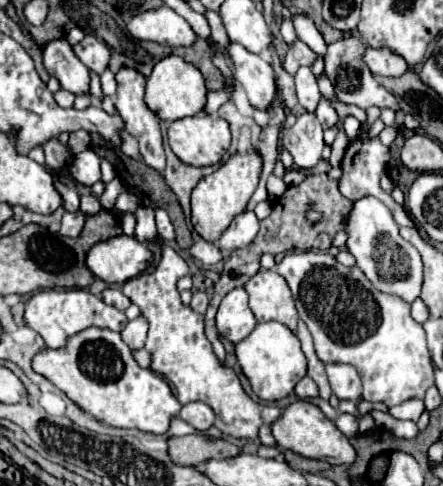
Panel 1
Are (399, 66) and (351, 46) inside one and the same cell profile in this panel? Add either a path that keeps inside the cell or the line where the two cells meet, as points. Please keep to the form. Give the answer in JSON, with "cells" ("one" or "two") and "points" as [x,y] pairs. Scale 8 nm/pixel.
{"cells":"two","points":[[369,47],[366,50],[364,62],[366,62],[366,64],[370,67],[370,70],[375,74],[375,76]]}

